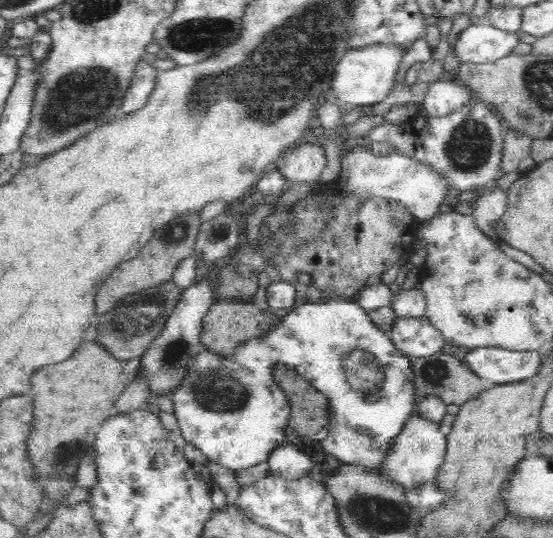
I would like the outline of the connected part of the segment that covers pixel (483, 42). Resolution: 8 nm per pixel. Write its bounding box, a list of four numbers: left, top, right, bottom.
[454,25,521,64]

